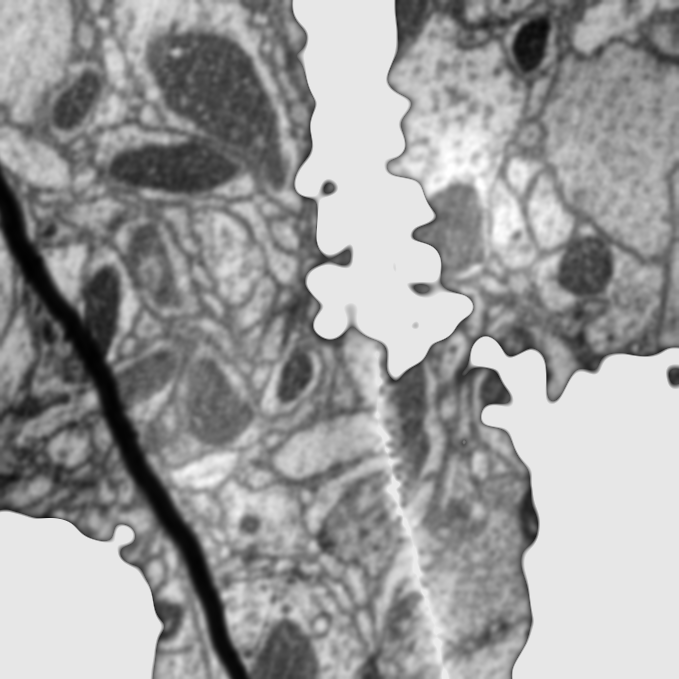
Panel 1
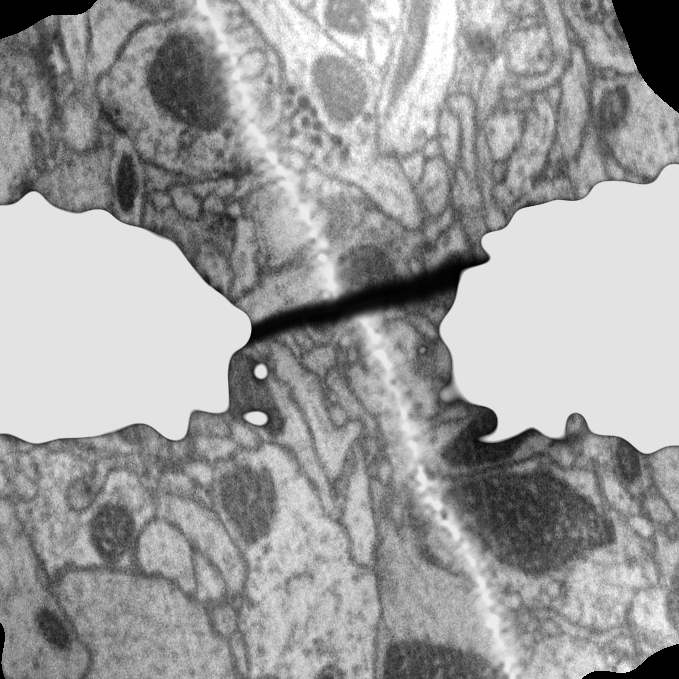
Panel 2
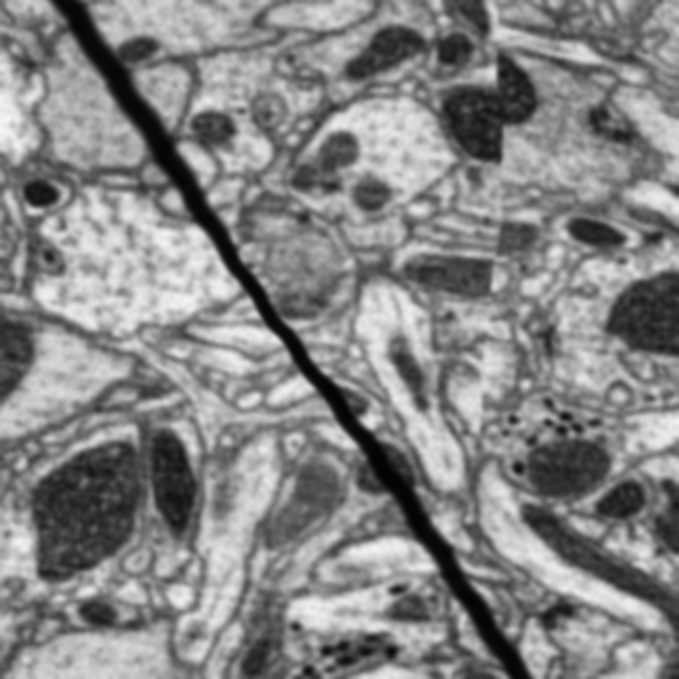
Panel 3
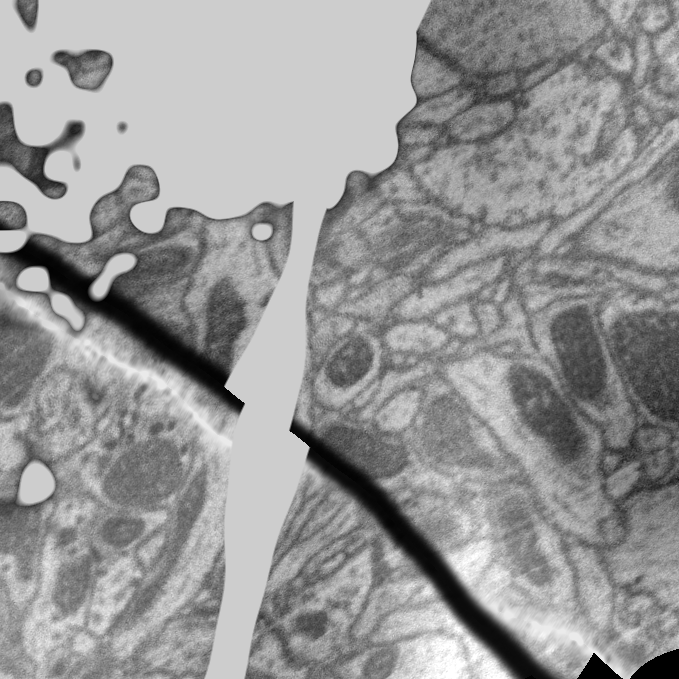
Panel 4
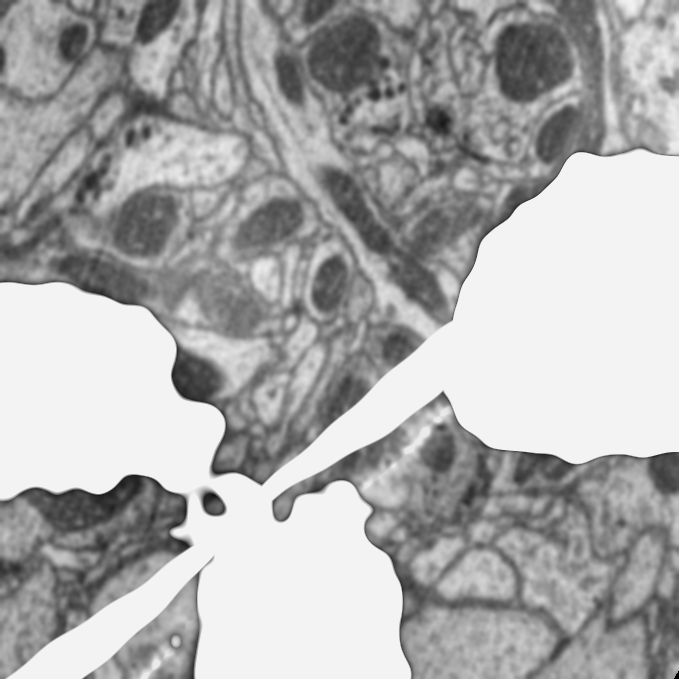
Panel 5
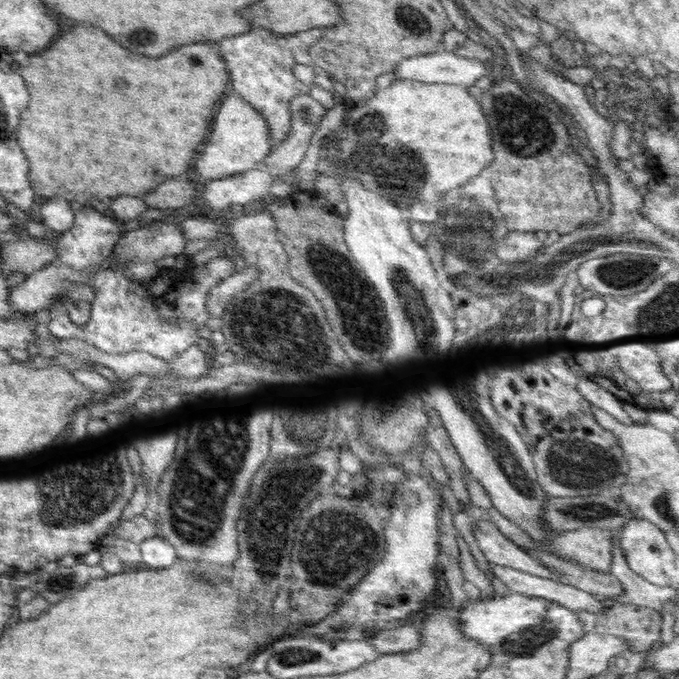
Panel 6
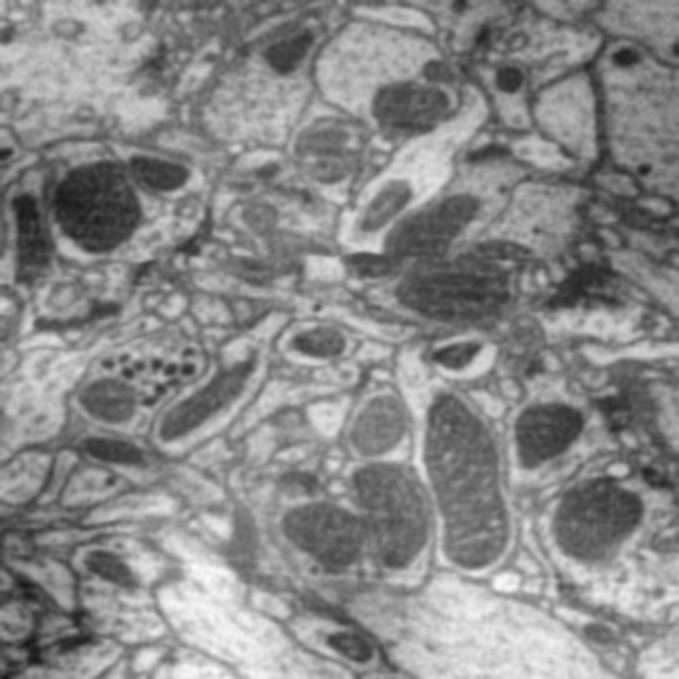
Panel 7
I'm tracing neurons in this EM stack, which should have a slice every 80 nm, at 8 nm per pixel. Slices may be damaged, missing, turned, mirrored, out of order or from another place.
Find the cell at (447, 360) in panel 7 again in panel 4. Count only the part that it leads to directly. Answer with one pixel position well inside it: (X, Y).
(459, 319)

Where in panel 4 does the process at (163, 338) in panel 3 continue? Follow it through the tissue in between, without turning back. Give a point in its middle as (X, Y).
(420, 304)

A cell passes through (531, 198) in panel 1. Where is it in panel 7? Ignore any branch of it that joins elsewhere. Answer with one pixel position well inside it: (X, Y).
(566, 112)

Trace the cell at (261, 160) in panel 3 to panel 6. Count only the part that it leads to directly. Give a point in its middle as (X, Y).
(261, 66)

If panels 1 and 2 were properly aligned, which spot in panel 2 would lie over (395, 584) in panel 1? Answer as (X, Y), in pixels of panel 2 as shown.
(143, 211)

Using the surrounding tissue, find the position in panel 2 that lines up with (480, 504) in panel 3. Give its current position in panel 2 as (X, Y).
(401, 157)

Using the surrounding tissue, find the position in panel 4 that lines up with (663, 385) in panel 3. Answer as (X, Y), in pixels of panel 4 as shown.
(36, 435)

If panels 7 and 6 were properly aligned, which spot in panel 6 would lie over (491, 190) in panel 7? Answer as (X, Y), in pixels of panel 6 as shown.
(302, 237)

